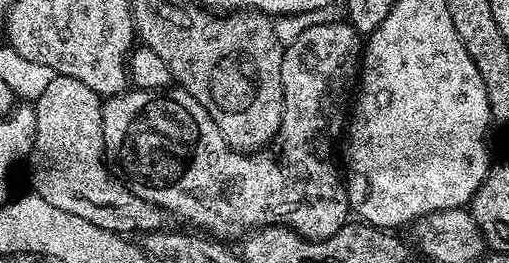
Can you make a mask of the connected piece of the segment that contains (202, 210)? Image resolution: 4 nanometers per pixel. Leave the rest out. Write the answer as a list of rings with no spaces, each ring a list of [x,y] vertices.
[[[324,20],[312,28],[307,28],[305,32],[300,32],[300,36],[296,36],[296,40],[292,40],[290,46],[283,49],[282,123],[273,142],[268,146],[263,146],[261,150],[243,152],[232,149],[224,140],[220,128],[216,128],[212,116],[208,116],[208,112],[201,104],[189,92],[181,88],[163,88],[160,90],[130,88],[123,93],[109,95],[102,103],[104,144],[106,145],[107,155],[113,161],[114,158],[118,161],[119,167],[117,166],[117,169],[120,171],[126,185],[129,186],[130,191],[136,196],[156,204],[161,210],[166,211],[167,215],[174,217],[175,214],[176,217],[183,218],[186,222],[191,222],[194,225],[191,227],[197,228],[199,231],[205,232],[218,240],[231,240],[230,238],[238,240],[253,231],[261,230],[264,226],[286,226],[288,229],[296,231],[302,238],[312,238],[315,240],[336,236],[336,232],[340,232],[340,228],[347,225],[349,218],[346,217],[351,217],[352,211],[350,209],[350,201],[346,195],[345,181],[340,177],[339,163],[338,166],[334,163],[334,145],[337,142],[339,145],[340,139],[348,126],[348,111],[351,109],[352,95],[355,93],[356,83],[360,78],[360,55],[364,49],[364,42],[358,31],[350,25],[349,21],[341,21],[330,22],[330,20]]]

